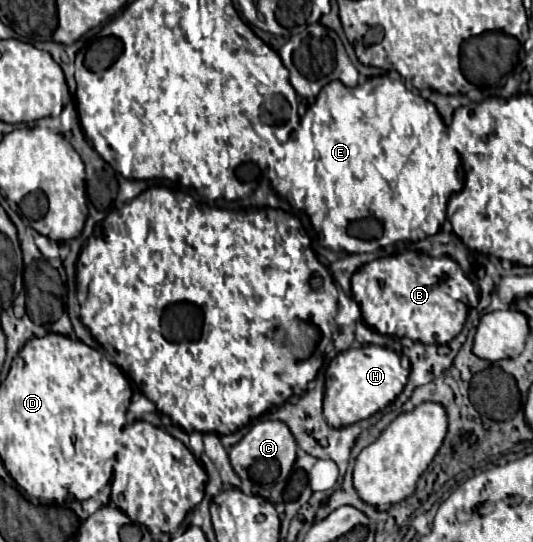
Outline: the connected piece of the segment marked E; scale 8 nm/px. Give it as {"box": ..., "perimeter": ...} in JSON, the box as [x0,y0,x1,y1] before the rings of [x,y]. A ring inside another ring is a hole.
{"box":[248,74,462,253],"perimeter":[[[385,74],[368,78],[364,85],[358,87],[346,87],[338,81],[332,81],[326,85],[326,93],[322,87],[314,105],[298,113],[301,119],[298,127],[278,127],[278,131],[286,131],[286,135],[290,135],[284,143],[276,139],[270,125],[262,123],[260,117],[248,115],[248,119],[252,129],[268,127],[268,135],[260,137],[260,141],[264,141],[260,147],[269,148],[266,175],[270,179],[272,191],[284,197],[292,207],[308,213],[316,225],[322,247],[346,253],[372,253],[378,247],[398,241],[420,241],[440,229],[440,225],[446,221],[448,199],[452,193],[462,189],[462,179],[460,155],[450,147],[446,125],[430,101],[422,99],[414,91],[408,91],[401,78]],[[436,195],[438,227],[436,221],[430,221],[430,205]]]}

